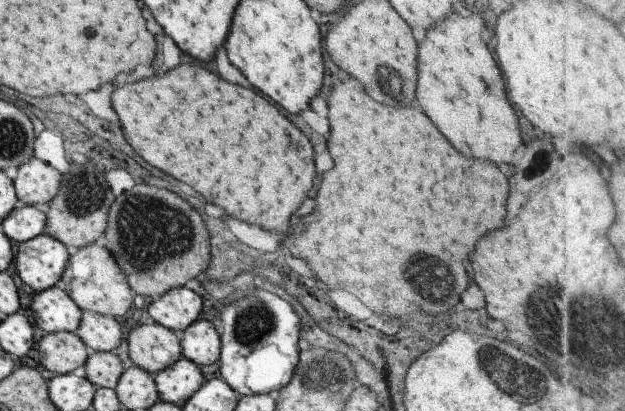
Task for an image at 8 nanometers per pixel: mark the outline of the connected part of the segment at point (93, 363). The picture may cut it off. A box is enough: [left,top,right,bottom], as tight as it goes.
[86,351,124,389]

